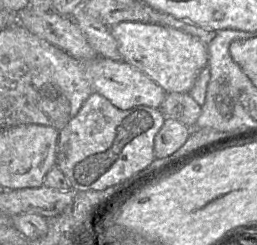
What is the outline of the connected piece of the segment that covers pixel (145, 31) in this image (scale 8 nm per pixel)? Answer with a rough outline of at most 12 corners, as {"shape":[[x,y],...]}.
{"shape":[[127,21],[110,29],[123,61],[166,93],[189,93],[207,45]]}

